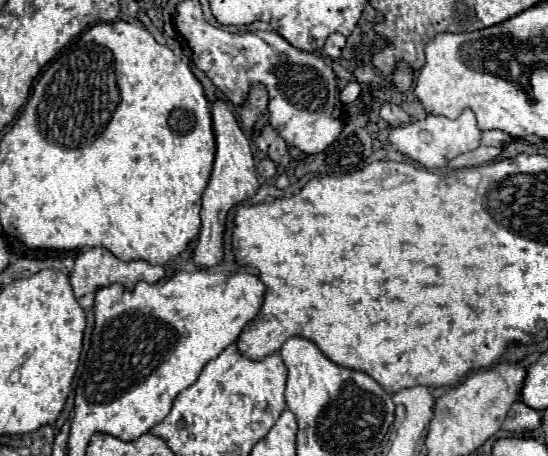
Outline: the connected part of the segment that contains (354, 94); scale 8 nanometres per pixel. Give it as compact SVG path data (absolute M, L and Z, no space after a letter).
M356 80L348 82L348 86L346 86L346 88L340 92L342 106L348 106L352 100L356 100L356 98L360 96L360 92L362 92L362 86L360 86L360 82L356 82Z

